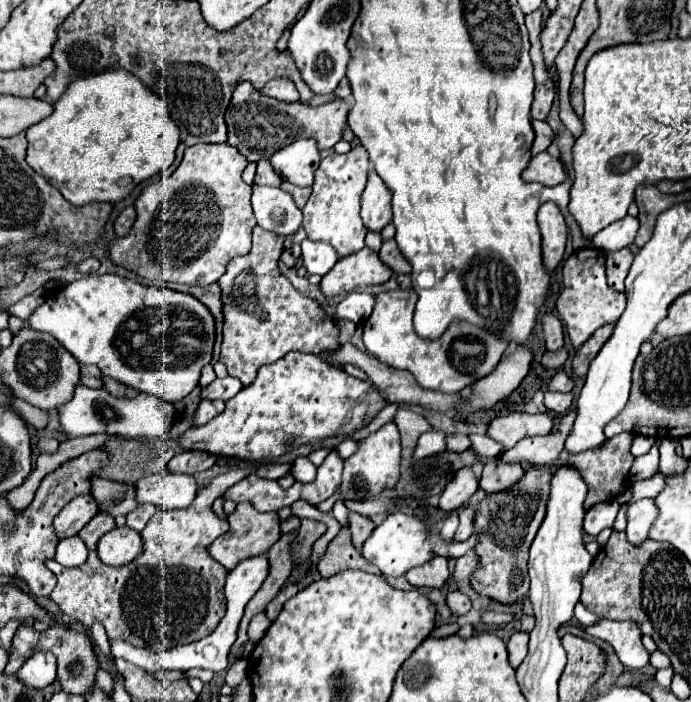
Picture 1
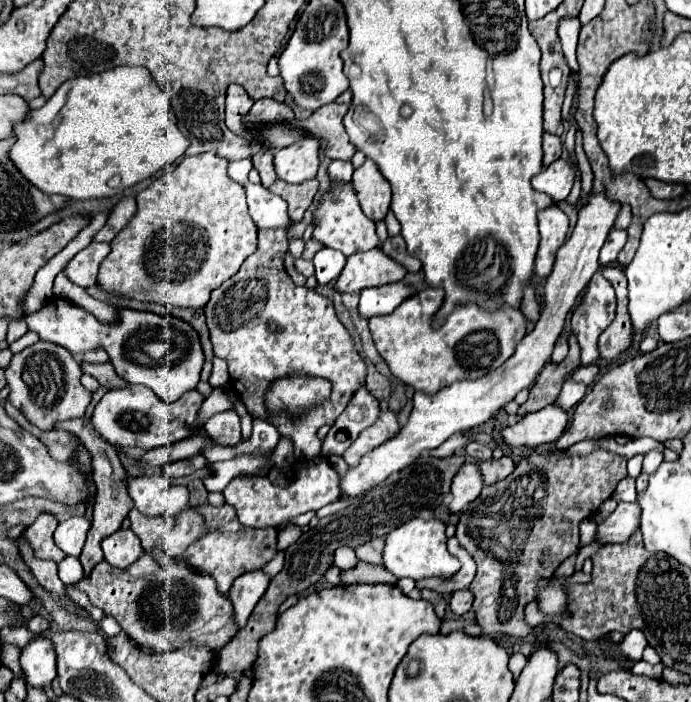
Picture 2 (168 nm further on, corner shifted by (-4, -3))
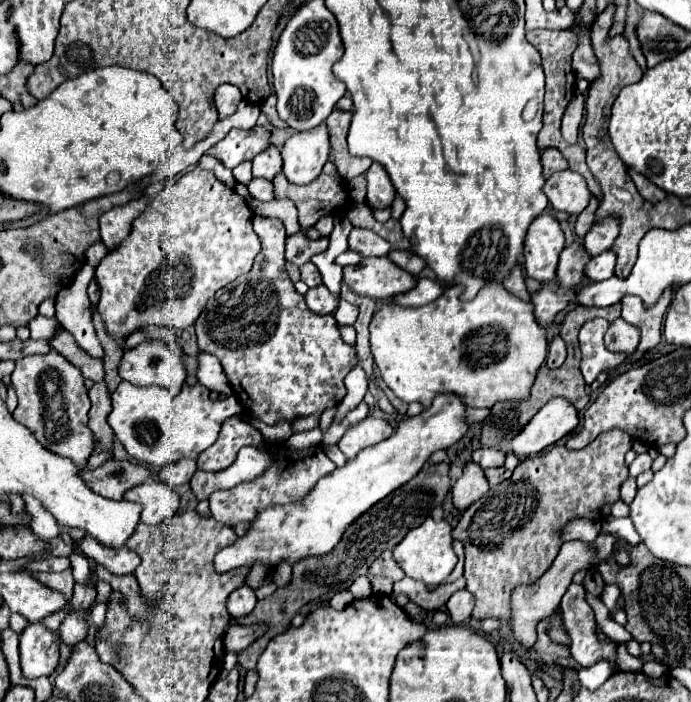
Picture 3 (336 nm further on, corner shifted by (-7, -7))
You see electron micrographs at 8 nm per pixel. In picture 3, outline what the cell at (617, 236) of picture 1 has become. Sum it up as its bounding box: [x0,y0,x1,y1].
[586,250,616,282]

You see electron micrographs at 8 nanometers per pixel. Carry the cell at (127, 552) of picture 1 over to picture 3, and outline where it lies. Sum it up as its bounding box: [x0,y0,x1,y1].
[80,536,140,574]

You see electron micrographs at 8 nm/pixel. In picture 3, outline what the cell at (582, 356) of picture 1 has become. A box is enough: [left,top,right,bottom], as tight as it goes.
[606,318,640,354]

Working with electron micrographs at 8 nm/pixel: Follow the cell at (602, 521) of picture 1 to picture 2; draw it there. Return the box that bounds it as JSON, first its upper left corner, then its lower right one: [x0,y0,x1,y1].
[581,520,597,544]

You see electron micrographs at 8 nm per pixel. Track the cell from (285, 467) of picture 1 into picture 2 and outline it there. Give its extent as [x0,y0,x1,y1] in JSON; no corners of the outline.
[205,228,367,458]

